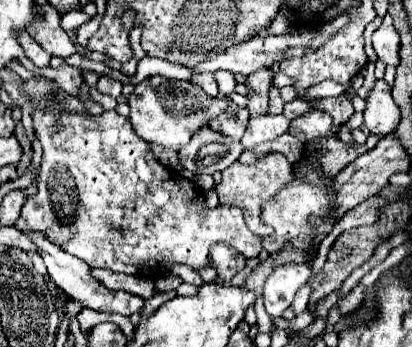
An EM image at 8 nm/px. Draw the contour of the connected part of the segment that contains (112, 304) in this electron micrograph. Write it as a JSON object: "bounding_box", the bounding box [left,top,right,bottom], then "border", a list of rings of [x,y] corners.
{"bounding_box":[25,231,143,315],"border":[[[25,231],[37,245],[39,249],[39,255],[43,257],[47,269],[49,269],[49,275],[51,275],[51,281],[63,289],[71,299],[83,303],[85,307],[89,309],[95,309],[95,311],[107,311],[107,313],[119,313],[119,315],[131,315],[135,311],[141,311],[143,307],[143,298],[139,295],[131,295],[131,293],[125,293],[125,291],[111,291],[107,287],[103,287],[101,283],[97,283],[93,277],[91,277],[91,267],[85,265],[83,261],[79,261],[77,257],[65,253],[63,249],[59,249],[57,245],[53,245],[51,241],[47,241],[47,237],[43,237],[43,233],[31,233],[31,231]]]}

